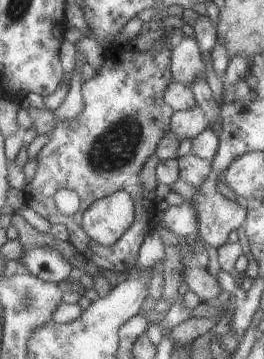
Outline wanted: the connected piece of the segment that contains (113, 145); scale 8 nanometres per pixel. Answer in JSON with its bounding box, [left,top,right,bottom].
[23,35,173,277]

